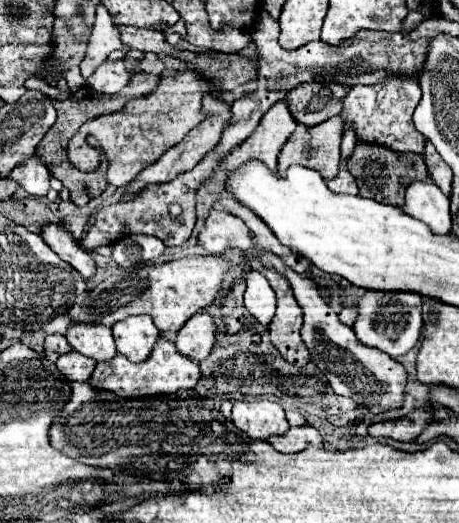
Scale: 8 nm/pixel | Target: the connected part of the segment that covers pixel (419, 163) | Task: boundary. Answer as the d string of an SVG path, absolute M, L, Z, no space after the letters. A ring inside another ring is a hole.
M366 141L356 143L354 153L346 159L346 169L354 175L360 187L360 193L358 193L360 197L368 197L368 199L374 199L378 203L388 203L388 205L402 205L402 189L406 187L406 181L428 177L428 169L422 155L408 153L408 159L402 161L400 153L386 149L386 145L366 143Z

